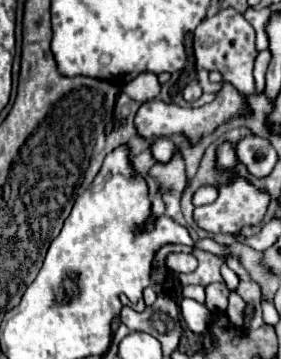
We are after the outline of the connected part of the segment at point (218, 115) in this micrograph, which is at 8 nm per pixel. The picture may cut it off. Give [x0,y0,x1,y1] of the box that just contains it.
[134,83,248,163]

